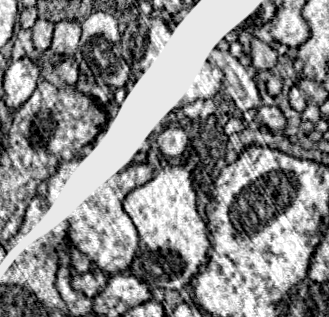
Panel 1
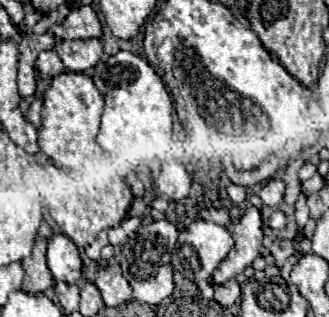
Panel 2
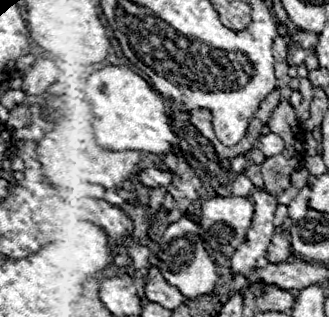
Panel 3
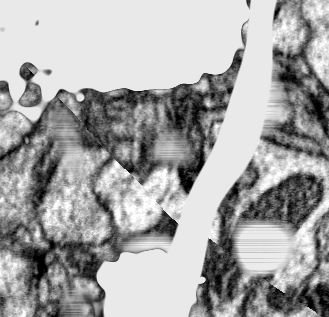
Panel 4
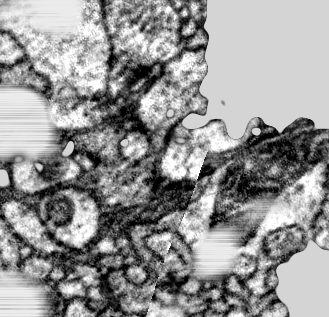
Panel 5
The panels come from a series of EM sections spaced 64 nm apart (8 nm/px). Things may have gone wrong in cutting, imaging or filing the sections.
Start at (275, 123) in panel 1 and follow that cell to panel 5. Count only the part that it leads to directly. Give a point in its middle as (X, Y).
(137, 273)

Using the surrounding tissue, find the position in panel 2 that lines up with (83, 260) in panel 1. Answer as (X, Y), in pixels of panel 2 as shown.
(45, 89)

